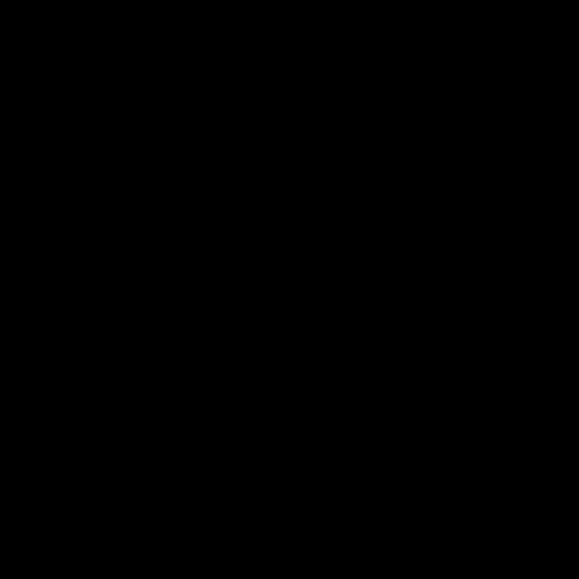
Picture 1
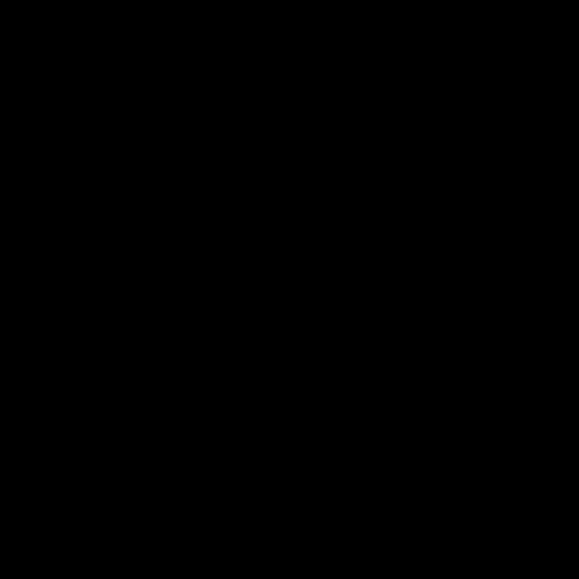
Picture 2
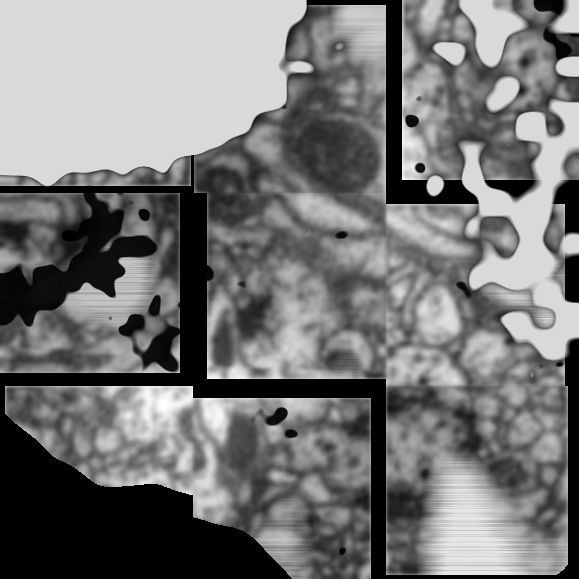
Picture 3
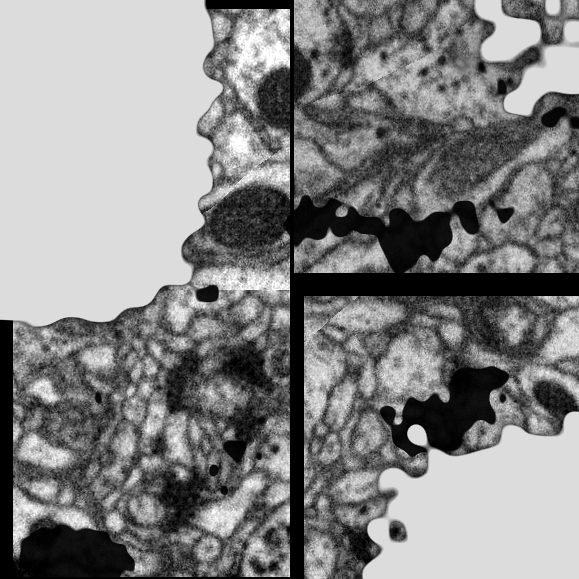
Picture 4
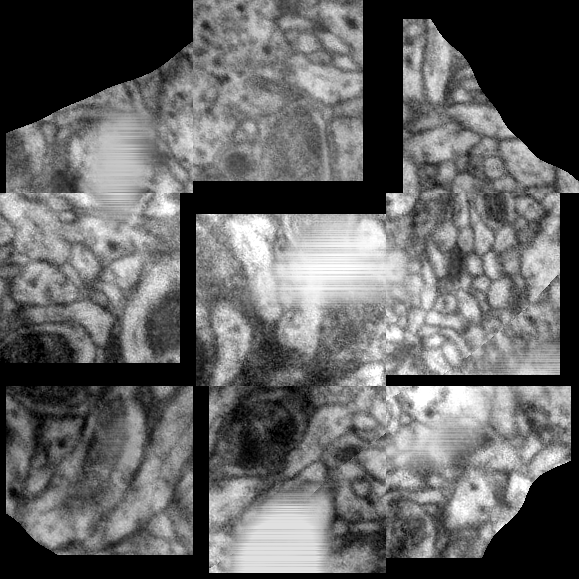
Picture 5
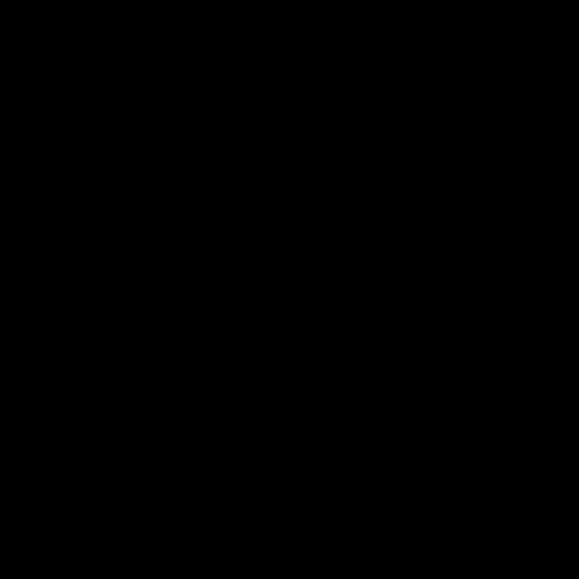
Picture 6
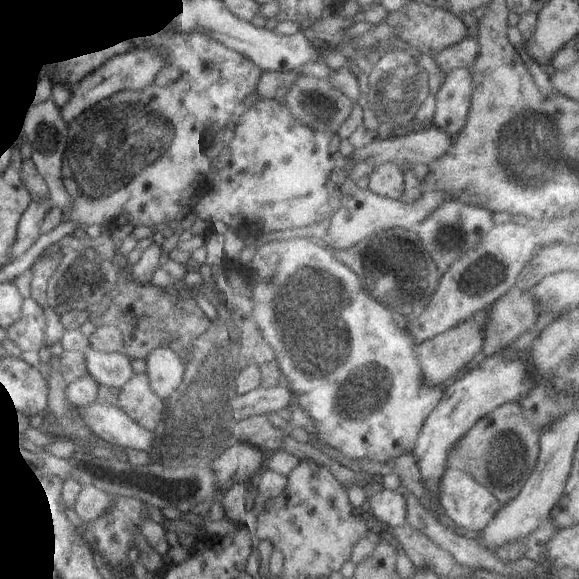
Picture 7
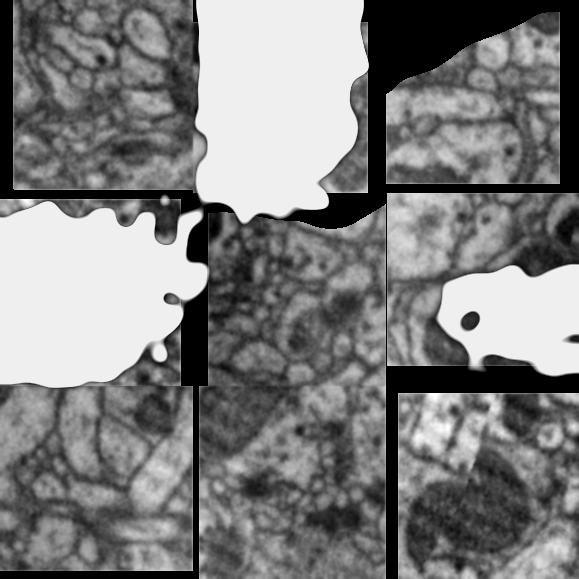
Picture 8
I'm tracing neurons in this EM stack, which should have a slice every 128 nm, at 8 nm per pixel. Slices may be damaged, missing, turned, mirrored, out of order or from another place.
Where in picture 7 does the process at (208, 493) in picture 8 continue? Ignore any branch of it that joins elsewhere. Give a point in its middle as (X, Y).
(47, 133)

